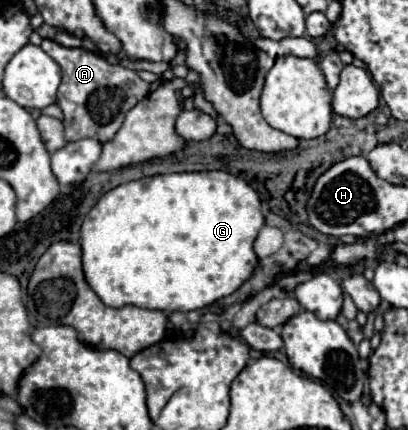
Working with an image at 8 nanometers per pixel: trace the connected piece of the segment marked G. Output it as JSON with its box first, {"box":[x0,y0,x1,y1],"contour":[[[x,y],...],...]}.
{"box":[81,170,263,312],"contour":[[[211,170],[141,178],[101,196],[85,216],[81,226],[83,272],[95,294],[111,308],[133,304],[163,312],[197,310],[233,294],[253,274],[259,262],[253,242],[263,224],[257,192],[243,178],[229,172]]]}

